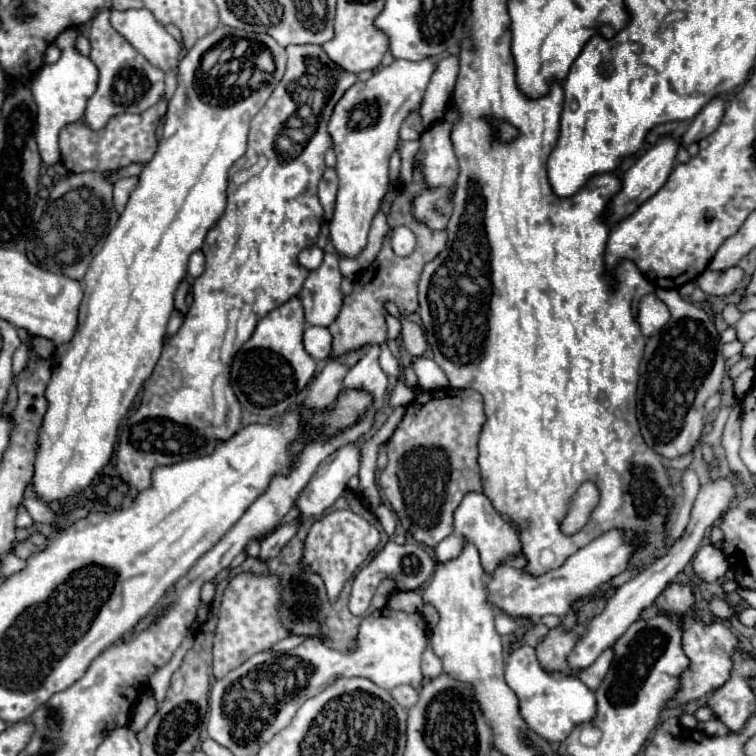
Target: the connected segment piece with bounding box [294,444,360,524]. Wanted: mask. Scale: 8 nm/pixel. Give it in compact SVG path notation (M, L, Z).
M348 444L334 454L330 454L314 472L302 496L294 500L294 508L298 510L296 522L302 524L308 518L320 518L326 508L330 508L340 494L344 492L348 480L358 474L360 466L360 450L356 444Z

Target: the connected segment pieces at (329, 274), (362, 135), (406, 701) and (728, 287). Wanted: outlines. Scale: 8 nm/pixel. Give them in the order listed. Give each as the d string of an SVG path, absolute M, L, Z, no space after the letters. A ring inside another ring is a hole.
M324 254L322 264L308 274L298 294L308 324L330 326L334 322L342 306L340 282L342 274L338 268L338 256Z
M426 58L420 62L394 60L390 66L384 66L376 74L372 74L370 80L356 82L352 88L348 88L344 92L342 100L338 100L338 104L334 106L334 112L332 112L330 124L328 124L328 134L334 142L336 172L340 178L340 188L338 188L338 196L336 196L334 216L330 220L330 240L342 258L356 258L366 248L366 236L370 230L370 222L376 216L376 212L380 210L380 202L390 184L388 160L398 144L400 124L412 110L420 108L420 102L424 98L432 72L434 72L432 58Z
M396 686L392 690L392 696L396 698L398 704L402 704L404 708L410 708L418 702L418 690L412 688L412 686Z
M706 268L696 278L696 284L708 296L726 296L726 294L732 294L738 288L740 280L742 280L740 268L726 268L726 270L718 270L718 272Z

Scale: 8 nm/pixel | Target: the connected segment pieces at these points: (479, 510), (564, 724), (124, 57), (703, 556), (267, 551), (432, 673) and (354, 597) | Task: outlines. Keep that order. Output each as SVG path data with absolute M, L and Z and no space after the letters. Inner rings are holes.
M468 492L464 496L464 500L460 502L460 506L454 512L454 532L436 546L436 558L440 562L446 562L446 560L458 556L460 550L464 548L464 544L468 544L468 542L472 542L478 548L486 574L494 572L494 568L498 566L500 560L510 558L510 556L520 556L520 540L514 534L514 528L492 508L492 504L484 496L484 492Z
M522 646L510 654L506 662L506 684L518 696L520 716L526 720L526 726L550 742L566 740L574 726L590 722L596 714L594 692L574 676L560 676L560 680L556 680L546 674L530 646Z
M102 10L94 16L90 28L88 28L88 40L90 40L90 60L98 66L100 82L98 90L86 104L84 112L84 124L94 130L102 130L110 118L122 112L138 114L146 108L152 108L162 96L164 96L164 72L154 68L140 52L136 52L118 32L114 32L110 24L110 10Z
M706 544L698 550L698 554L694 558L694 570L702 580L712 582L712 580L724 578L728 564L720 550L716 550L712 544Z
M290 522L290 524L280 526L274 534L262 538L262 540L260 540L260 546L262 546L262 548L260 548L258 560L260 560L260 562L274 560L274 558L280 554L280 550L286 546L286 542L296 534L296 530L298 530L298 526L296 526L294 522Z
M430 646L422 654L422 672L426 678L436 678L438 674L442 674L442 660L438 660L438 656L434 656Z
M388 542L384 548L382 548L382 552L378 552L374 558L372 558L372 562L368 564L368 566L364 566L358 574L356 574L356 578L354 578L354 582L352 582L352 594L350 594L350 604L348 604L348 608L350 608L350 612L352 614L366 614L366 610L368 610L368 606L370 606L370 600L372 600L372 596L374 596L374 590L378 588L378 584L384 580L384 578L392 578L394 582L396 582L396 586L398 586L398 590L412 590L412 588L418 588L418 586L422 586L422 584L426 584L428 580L430 580L430 576L434 574L434 566L436 566L436 562L434 562L434 558L424 550L424 548L420 548L420 546L416 546L416 544L396 544L396 542Z

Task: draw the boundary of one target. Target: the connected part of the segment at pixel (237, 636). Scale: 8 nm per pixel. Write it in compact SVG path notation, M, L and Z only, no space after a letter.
M236 576L224 590L218 628L214 636L214 676L224 678L228 672L236 670L256 652L270 648L274 642L288 636L288 630L278 622L278 602L280 586L276 576Z

